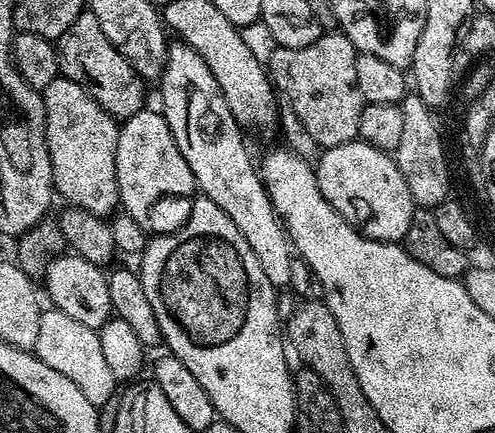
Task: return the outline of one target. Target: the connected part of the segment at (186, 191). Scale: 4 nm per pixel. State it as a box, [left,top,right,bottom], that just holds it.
[116,107,196,231]

